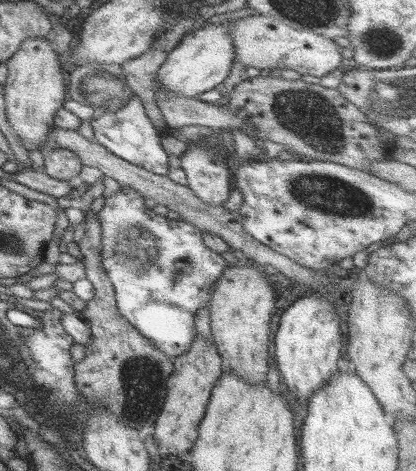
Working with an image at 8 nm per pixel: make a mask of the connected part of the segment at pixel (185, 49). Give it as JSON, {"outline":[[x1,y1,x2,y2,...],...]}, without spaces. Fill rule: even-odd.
{"outline":[[224,21,220,25,206,23,204,27,184,35,179,45,167,53,166,60,159,68,159,88,171,96,198,98,200,94,222,83,235,61,234,45,229,31,234,21]]}

